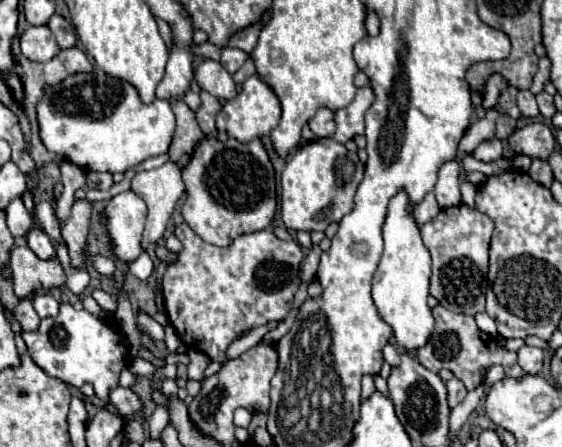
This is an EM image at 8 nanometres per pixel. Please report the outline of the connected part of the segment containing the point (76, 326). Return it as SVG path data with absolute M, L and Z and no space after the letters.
M70 303L60 305L60 313L56 317L42 319L38 331L22 333L22 337L28 345L30 357L44 373L74 387L90 383L98 399L108 399L108 393L118 387L122 369L126 369L130 363L128 345L116 319L100 319L86 309L74 309Z

